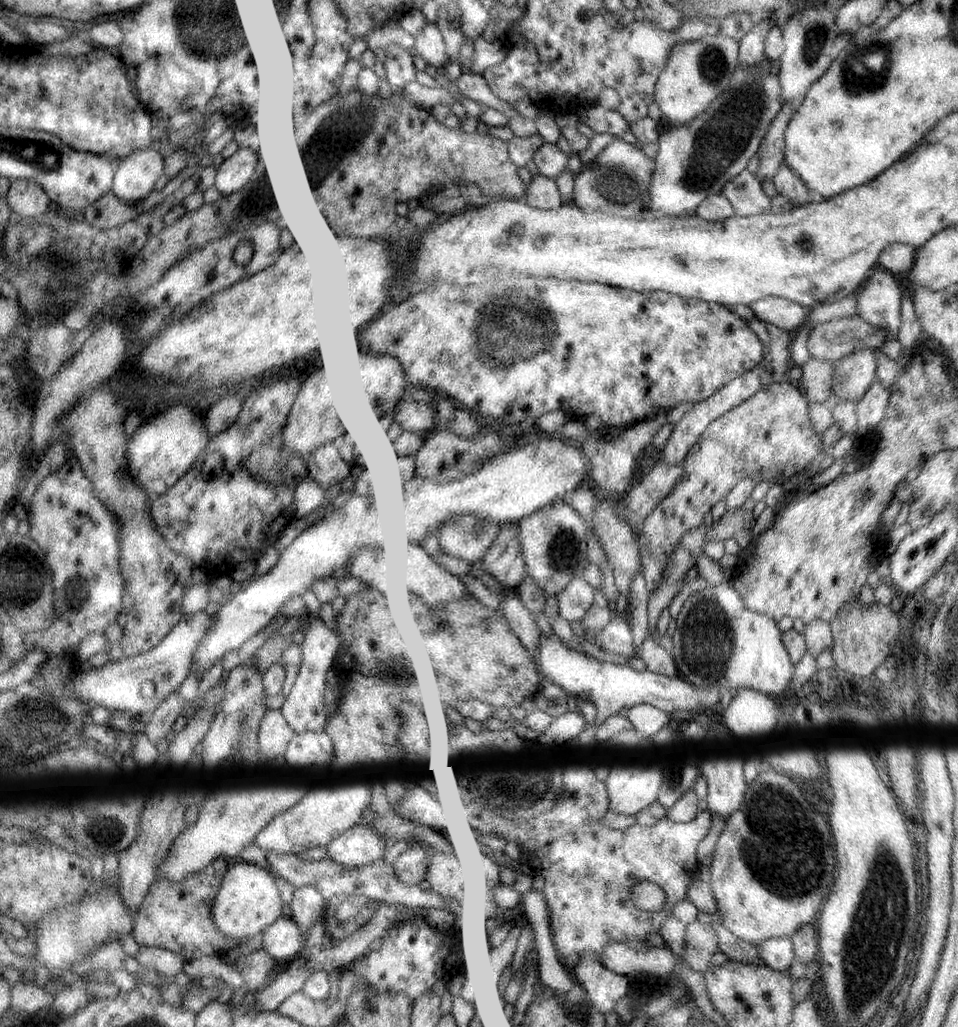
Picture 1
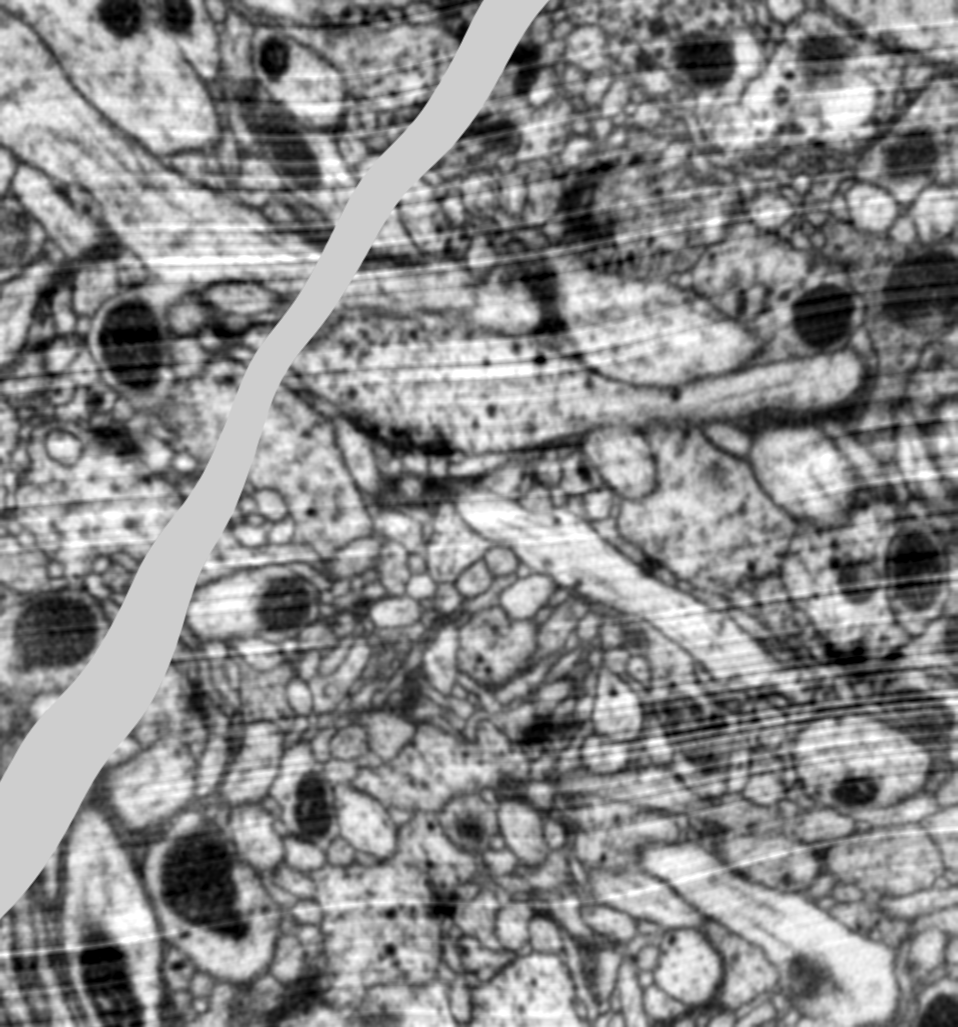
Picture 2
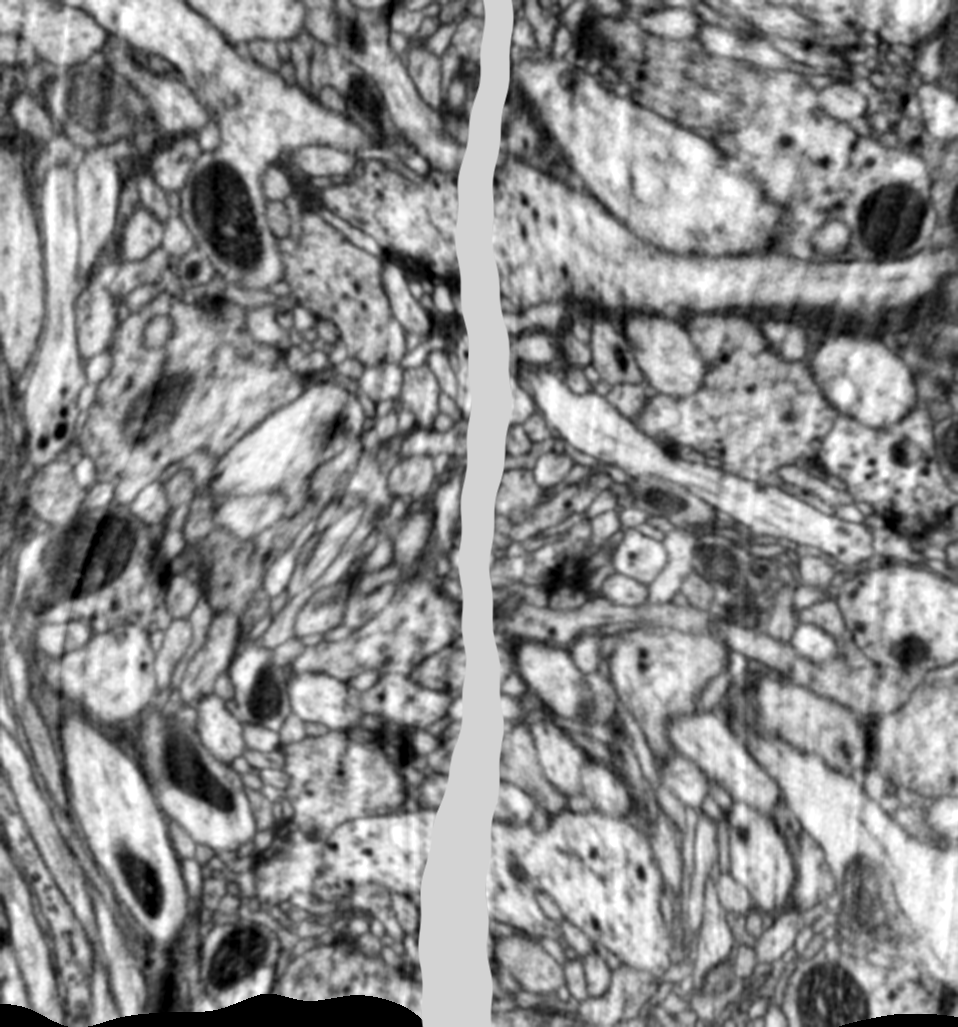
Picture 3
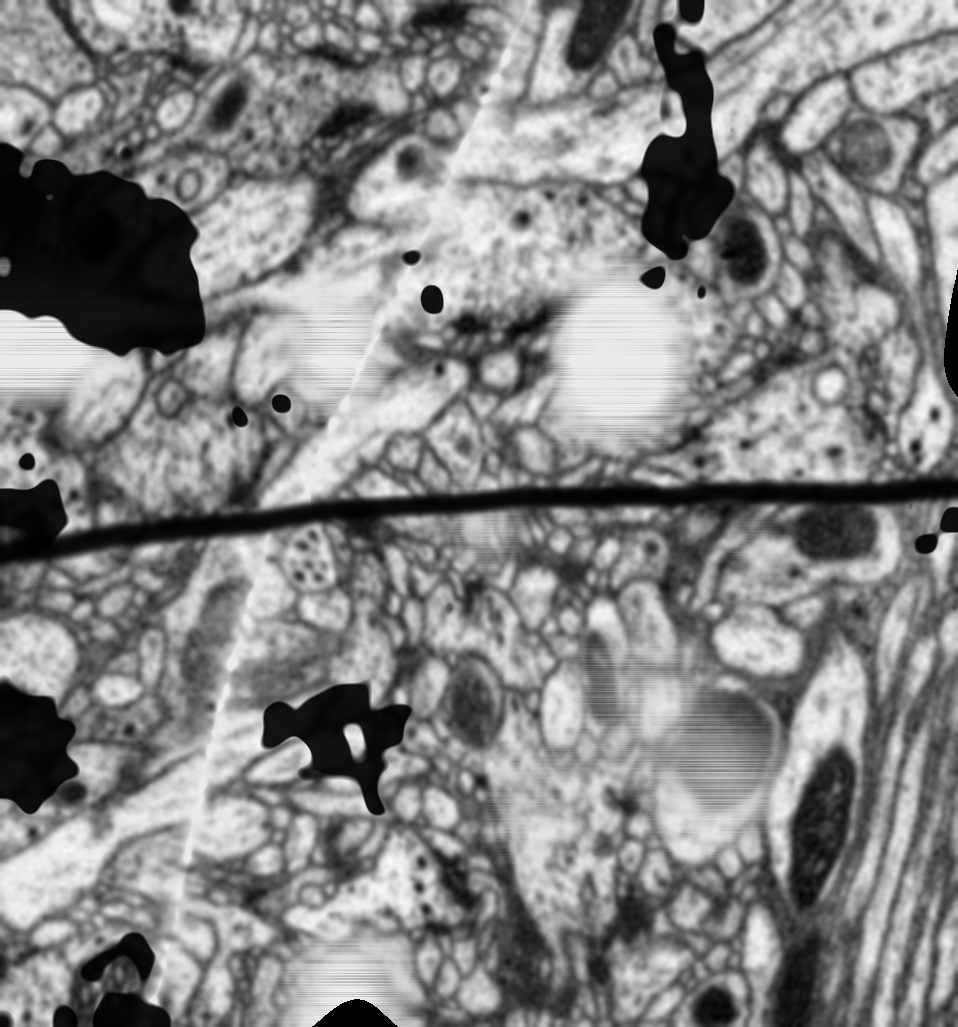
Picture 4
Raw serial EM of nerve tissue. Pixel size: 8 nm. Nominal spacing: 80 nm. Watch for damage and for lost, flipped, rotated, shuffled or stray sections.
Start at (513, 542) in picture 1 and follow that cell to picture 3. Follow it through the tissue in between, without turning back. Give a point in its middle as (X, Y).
(514, 441)

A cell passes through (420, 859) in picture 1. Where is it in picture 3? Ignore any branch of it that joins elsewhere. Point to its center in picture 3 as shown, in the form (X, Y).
(600, 786)

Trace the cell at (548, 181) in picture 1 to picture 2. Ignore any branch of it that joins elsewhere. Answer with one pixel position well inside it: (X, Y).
(480, 258)

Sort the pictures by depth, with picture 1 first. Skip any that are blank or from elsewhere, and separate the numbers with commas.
1, 4, 2, 3

